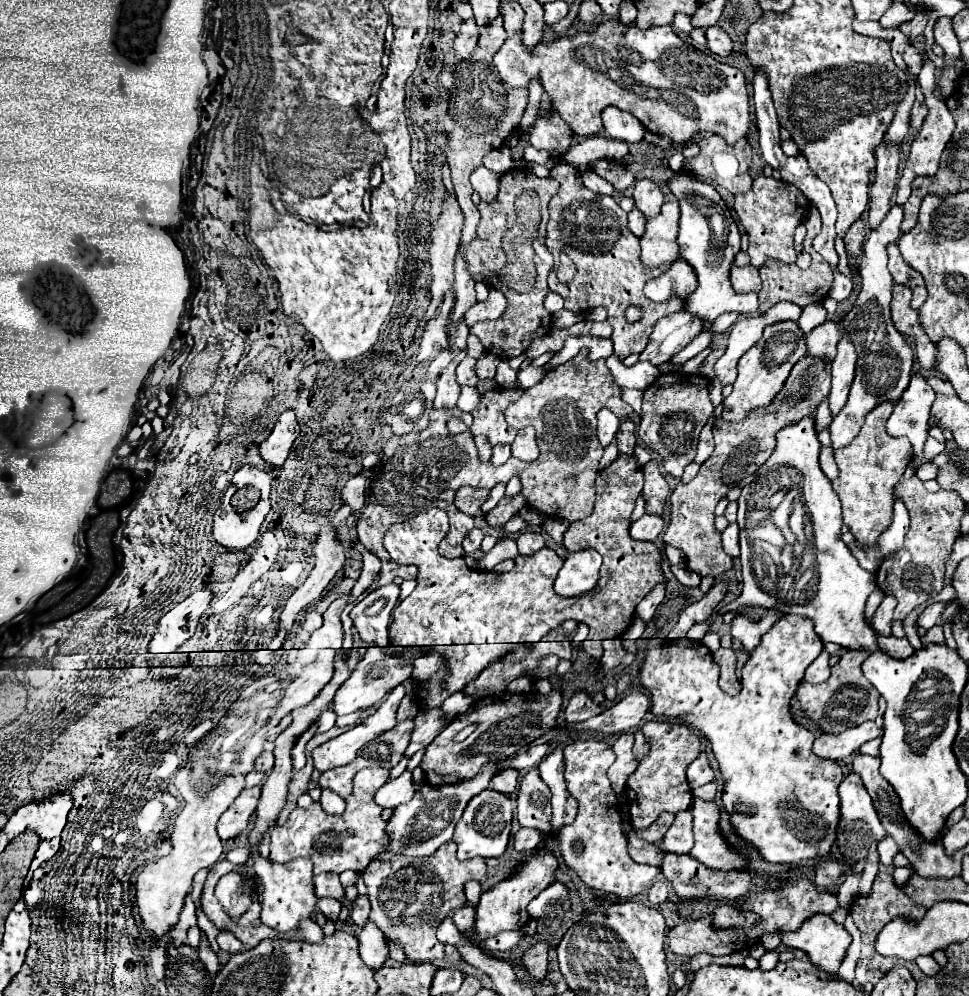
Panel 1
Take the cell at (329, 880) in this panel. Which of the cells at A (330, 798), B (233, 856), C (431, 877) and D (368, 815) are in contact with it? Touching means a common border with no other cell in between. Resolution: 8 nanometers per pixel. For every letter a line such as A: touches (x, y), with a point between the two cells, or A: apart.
A: apart
B: apart
C: apart
D: touches (326, 872)

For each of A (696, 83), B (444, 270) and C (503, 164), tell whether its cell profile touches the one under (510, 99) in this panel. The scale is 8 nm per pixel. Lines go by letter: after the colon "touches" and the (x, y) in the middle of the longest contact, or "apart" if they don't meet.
A: touches (498, 72)
B: touches (463, 218)
C: touches (489, 151)

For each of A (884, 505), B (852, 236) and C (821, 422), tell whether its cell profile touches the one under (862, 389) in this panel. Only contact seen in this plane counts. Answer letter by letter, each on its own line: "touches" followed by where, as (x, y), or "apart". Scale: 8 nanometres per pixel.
A: touches (864, 422)
B: touches (862, 246)
C: touches (831, 421)

